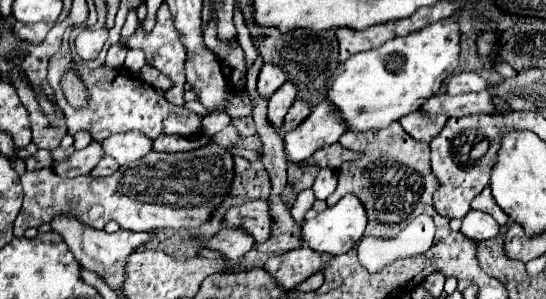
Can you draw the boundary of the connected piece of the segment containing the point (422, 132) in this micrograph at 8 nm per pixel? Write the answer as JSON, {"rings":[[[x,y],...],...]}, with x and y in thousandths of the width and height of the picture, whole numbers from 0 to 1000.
{"rings":[[[766,375],[740,388],[740,401],[733,401],[736,428],[758,462],[758,468],[773,468],[773,475],[791,475],[791,462],[802,455],[802,441],[810,441],[810,428],[817,421],[821,395],[817,388],[766,388]]]}

